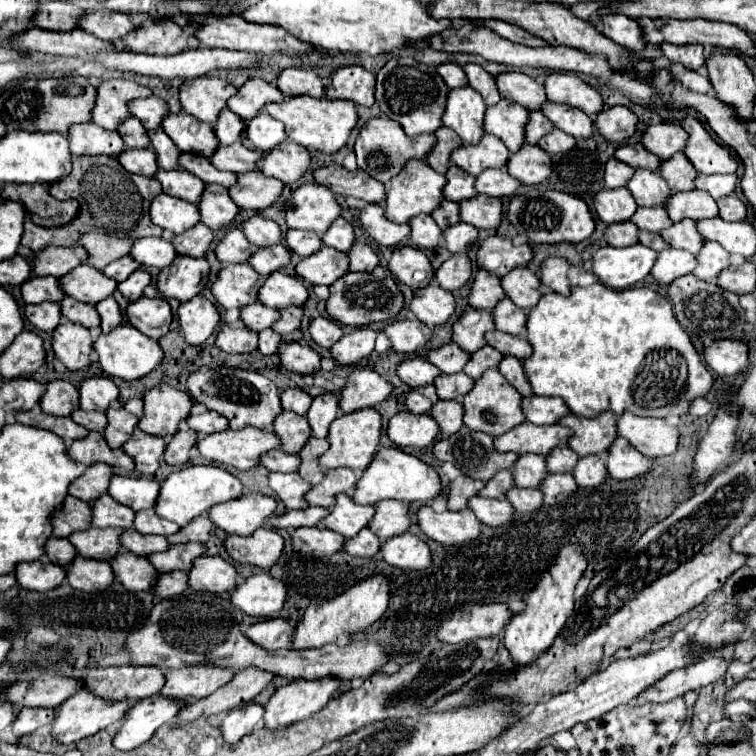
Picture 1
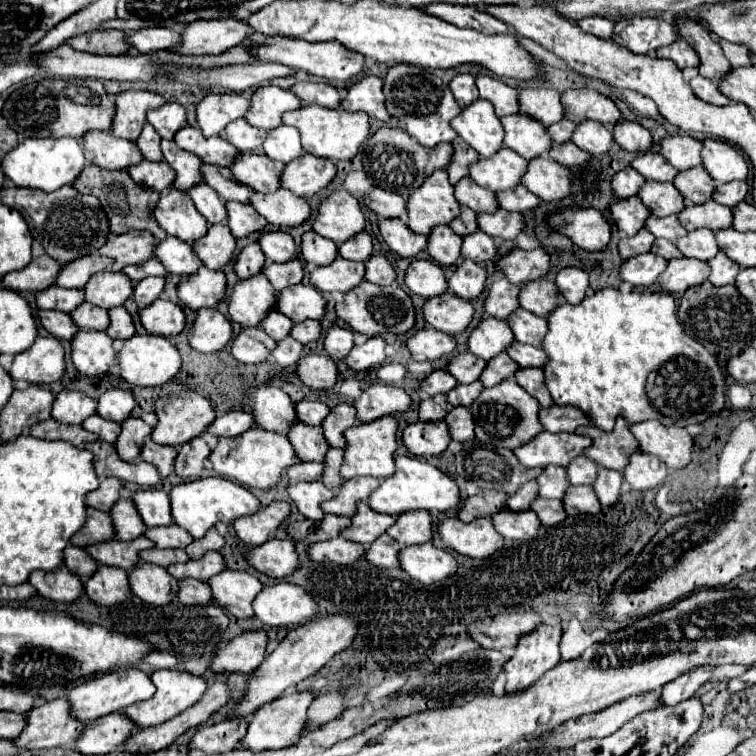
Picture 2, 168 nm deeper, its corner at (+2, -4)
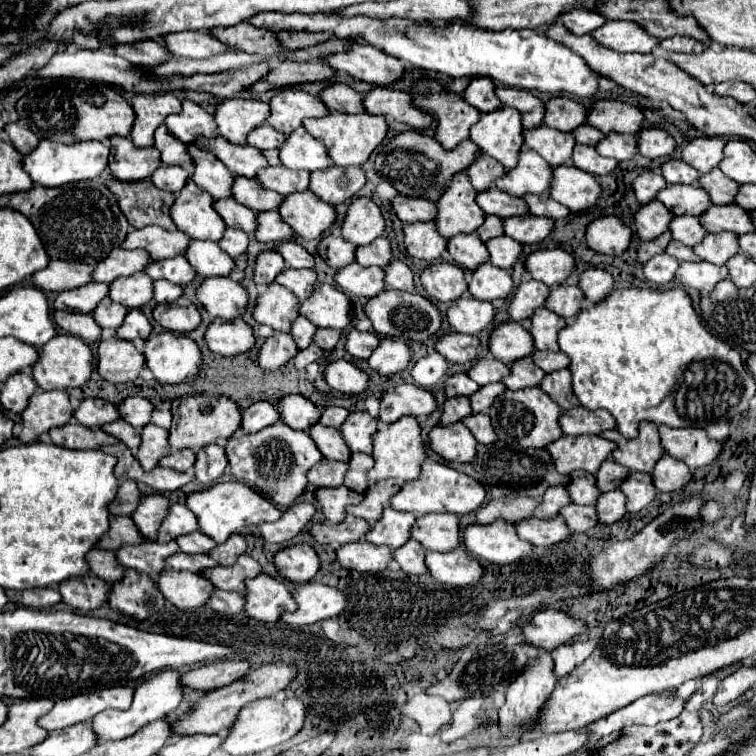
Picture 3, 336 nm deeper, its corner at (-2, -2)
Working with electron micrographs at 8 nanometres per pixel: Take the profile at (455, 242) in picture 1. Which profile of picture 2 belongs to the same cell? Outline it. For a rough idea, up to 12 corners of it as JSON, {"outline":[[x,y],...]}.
{"outline":[[483,231],[463,237],[461,255],[475,263],[495,259],[499,245]]}

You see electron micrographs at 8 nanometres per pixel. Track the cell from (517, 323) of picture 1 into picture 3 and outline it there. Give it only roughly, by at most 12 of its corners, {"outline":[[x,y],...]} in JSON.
{"outline":[[539,307],[531,317],[537,349],[559,351],[555,335],[565,319]]}

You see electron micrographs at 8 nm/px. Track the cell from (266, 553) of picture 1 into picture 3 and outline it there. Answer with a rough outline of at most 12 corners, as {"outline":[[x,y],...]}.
{"outline":[[289,545],[275,555],[277,573],[305,583],[319,571],[311,545]]}

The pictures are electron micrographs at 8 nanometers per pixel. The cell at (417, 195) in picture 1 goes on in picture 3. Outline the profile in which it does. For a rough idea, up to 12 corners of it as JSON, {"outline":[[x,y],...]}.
{"outline":[[461,171],[439,197],[433,223],[445,239],[483,223]]}

